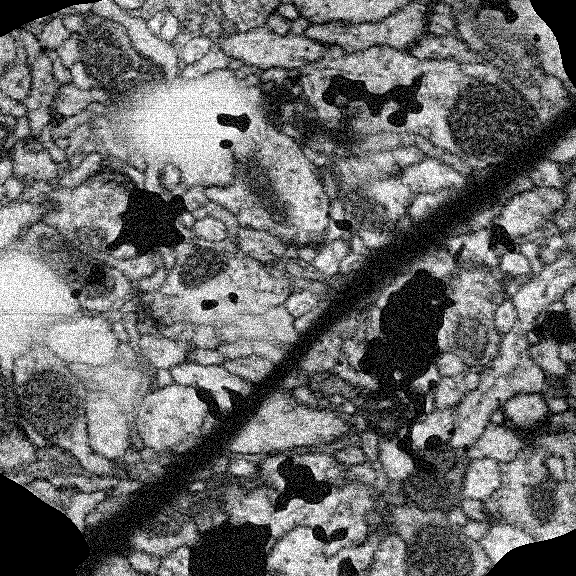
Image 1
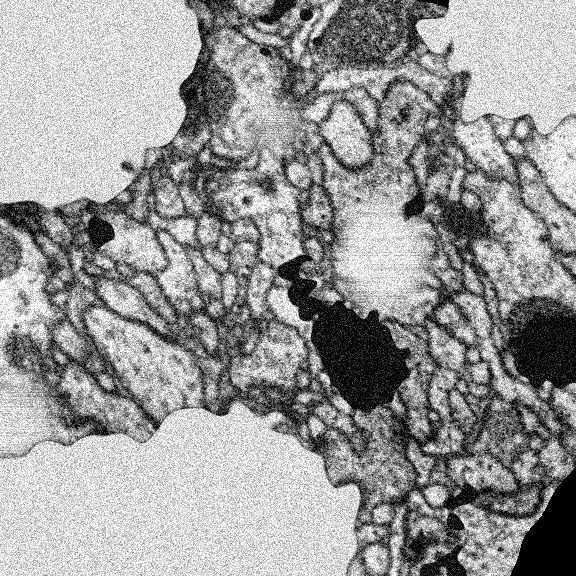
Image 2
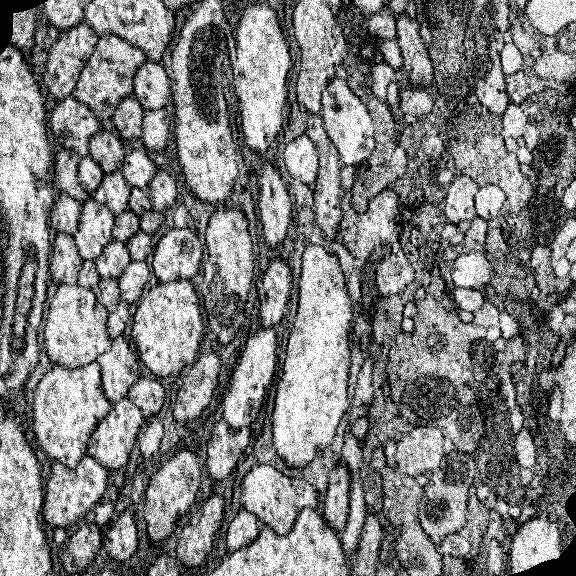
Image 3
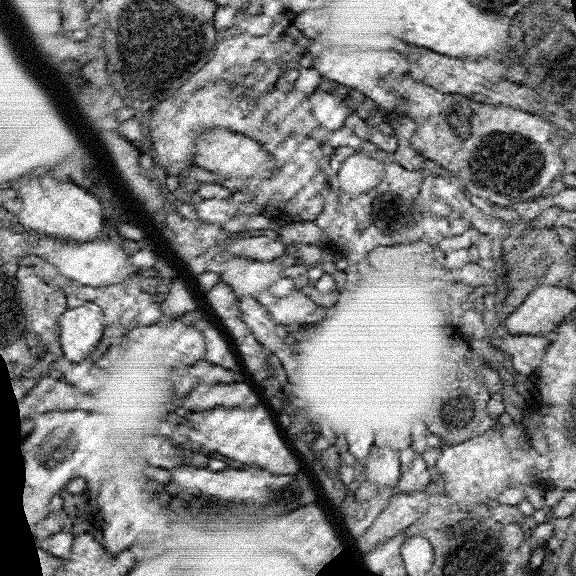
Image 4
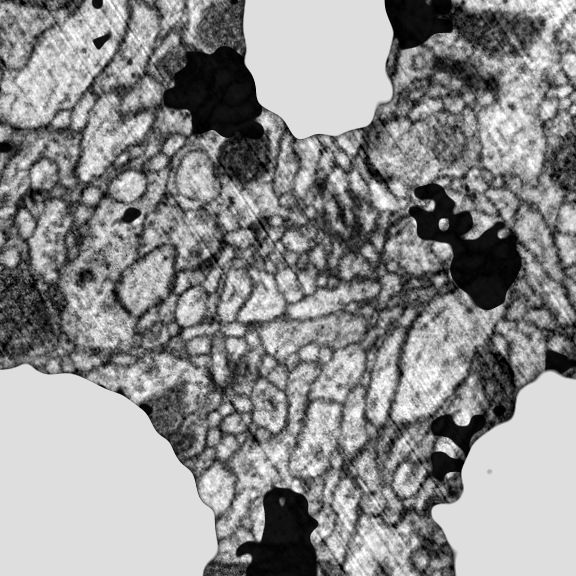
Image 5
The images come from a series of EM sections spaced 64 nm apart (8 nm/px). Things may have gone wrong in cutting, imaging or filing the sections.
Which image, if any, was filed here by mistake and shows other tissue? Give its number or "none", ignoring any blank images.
3

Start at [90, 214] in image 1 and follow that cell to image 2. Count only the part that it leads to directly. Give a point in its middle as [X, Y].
[243, 79]

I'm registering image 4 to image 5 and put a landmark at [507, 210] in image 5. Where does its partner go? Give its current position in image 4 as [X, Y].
[407, 487]

